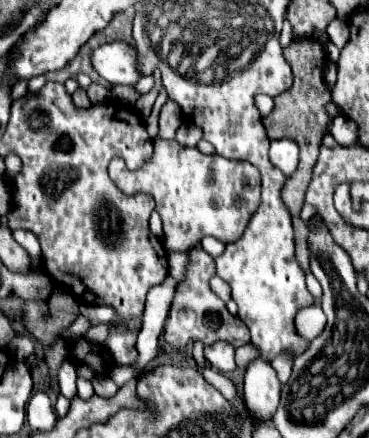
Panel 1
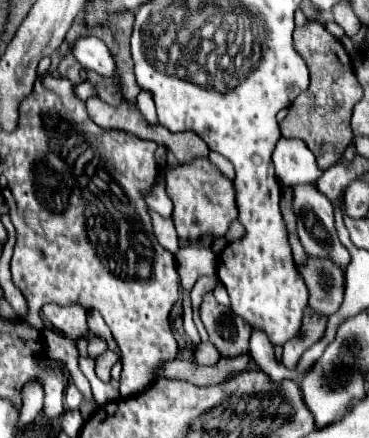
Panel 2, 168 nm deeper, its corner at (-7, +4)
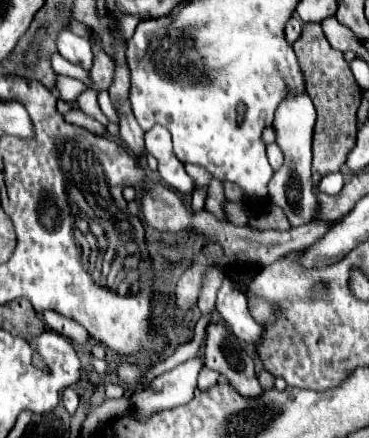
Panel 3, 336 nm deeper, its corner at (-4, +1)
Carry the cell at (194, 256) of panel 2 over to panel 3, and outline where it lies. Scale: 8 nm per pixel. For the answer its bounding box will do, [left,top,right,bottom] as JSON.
[130,356,204,414]

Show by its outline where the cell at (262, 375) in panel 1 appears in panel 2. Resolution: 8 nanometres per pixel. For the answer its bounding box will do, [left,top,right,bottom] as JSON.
[249,327,301,381]

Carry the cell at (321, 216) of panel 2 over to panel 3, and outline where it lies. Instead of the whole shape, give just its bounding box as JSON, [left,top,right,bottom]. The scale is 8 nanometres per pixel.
[268,94,318,226]

